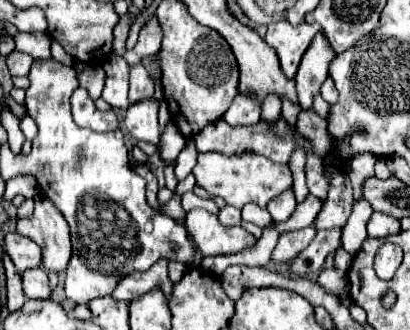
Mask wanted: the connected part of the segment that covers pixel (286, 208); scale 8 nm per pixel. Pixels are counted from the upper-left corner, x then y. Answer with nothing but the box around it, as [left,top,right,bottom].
[267,189,297,223]

